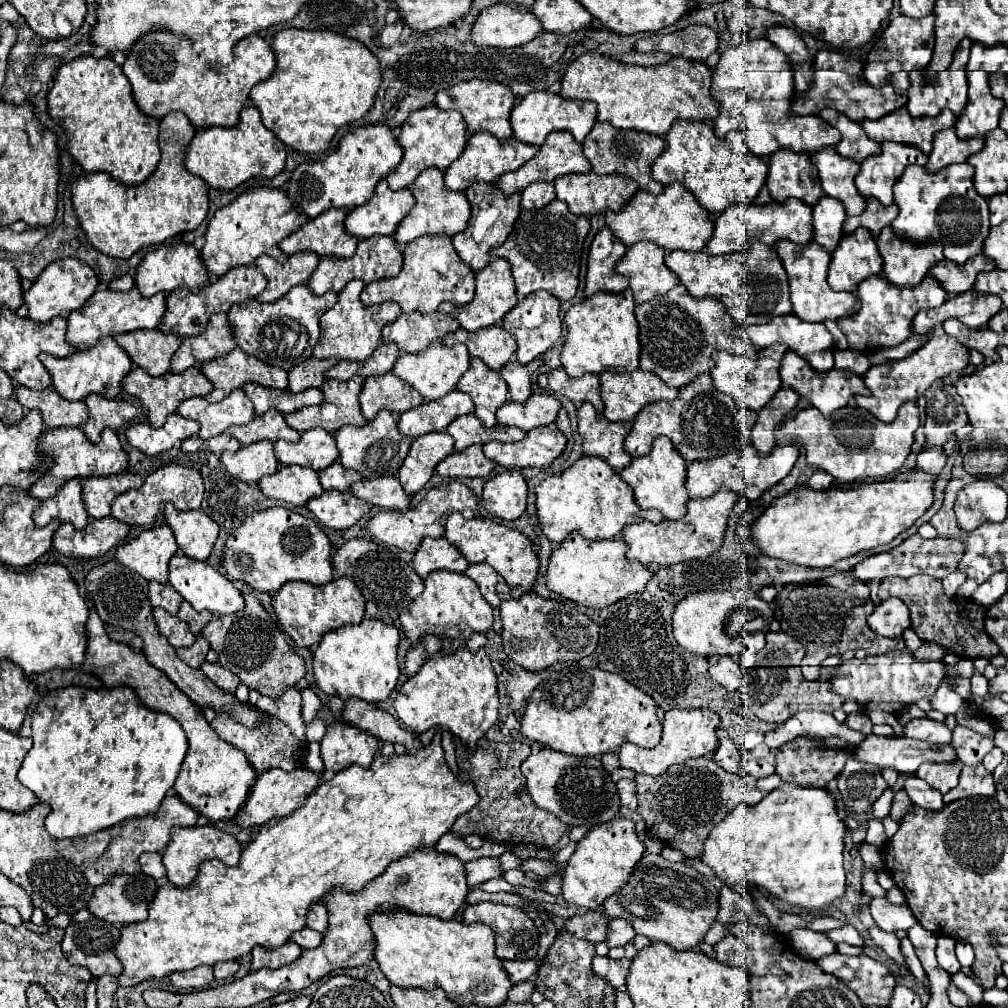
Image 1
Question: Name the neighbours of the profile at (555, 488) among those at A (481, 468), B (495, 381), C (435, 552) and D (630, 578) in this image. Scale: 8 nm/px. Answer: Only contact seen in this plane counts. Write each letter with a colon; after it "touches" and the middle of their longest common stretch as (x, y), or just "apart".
A: apart
B: apart
C: apart
D: touches (586, 537)

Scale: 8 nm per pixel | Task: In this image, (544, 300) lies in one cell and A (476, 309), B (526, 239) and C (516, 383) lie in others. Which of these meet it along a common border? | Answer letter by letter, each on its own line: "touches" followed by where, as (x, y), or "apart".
A: touches (509, 311)
B: touches (546, 291)
C: touches (525, 363)

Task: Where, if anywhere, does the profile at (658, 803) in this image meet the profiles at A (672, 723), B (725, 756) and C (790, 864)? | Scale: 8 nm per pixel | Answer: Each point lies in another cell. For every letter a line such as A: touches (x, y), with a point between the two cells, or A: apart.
A: touches (672, 766)
B: touches (723, 767)
C: touches (725, 817)

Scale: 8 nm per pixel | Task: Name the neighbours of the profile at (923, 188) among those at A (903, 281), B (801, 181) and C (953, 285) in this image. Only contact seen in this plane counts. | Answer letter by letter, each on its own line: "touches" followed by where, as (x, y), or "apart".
A: touches (918, 242)
B: apart
C: touches (961, 263)

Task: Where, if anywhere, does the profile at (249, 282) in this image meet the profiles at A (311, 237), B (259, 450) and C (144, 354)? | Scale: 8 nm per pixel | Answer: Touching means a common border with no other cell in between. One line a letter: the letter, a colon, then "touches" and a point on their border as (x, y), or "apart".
A: apart
B: apart
C: touches (170, 333)

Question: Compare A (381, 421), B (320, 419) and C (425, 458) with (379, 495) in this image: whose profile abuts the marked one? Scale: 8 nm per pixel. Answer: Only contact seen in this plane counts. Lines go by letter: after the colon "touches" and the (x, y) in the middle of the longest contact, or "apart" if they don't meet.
A: touches (380, 476)
B: apart
C: touches (402, 487)

